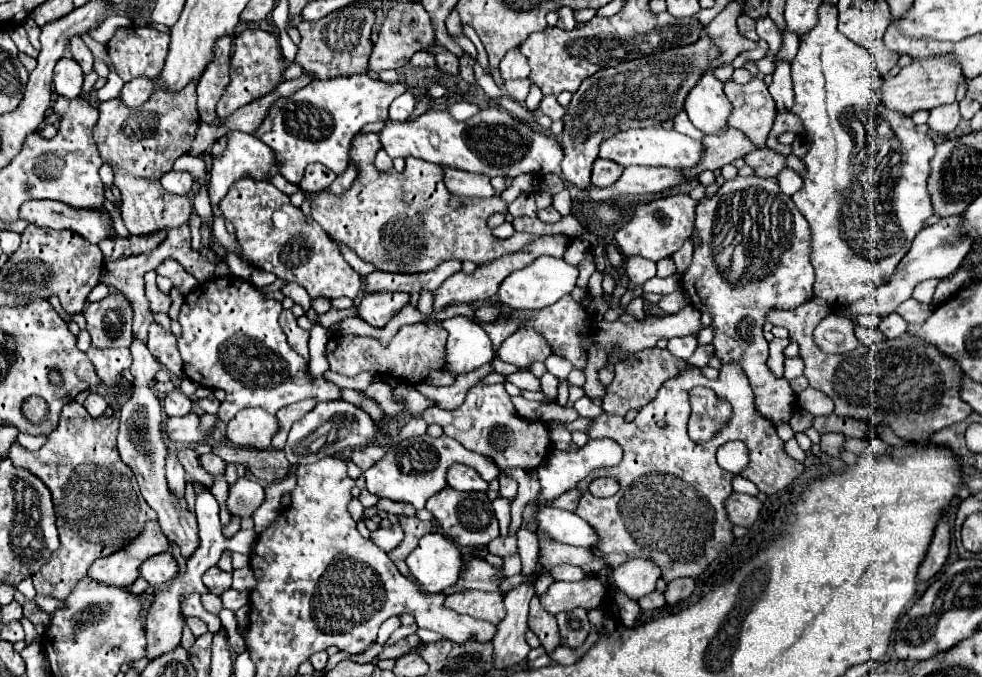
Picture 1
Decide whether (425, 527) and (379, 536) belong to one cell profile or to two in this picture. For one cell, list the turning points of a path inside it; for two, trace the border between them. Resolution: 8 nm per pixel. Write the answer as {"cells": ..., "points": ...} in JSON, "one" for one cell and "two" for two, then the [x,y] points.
{"cells":"two","points":[[388,554],[396,547],[399,547],[405,539],[404,530],[400,525]]}

